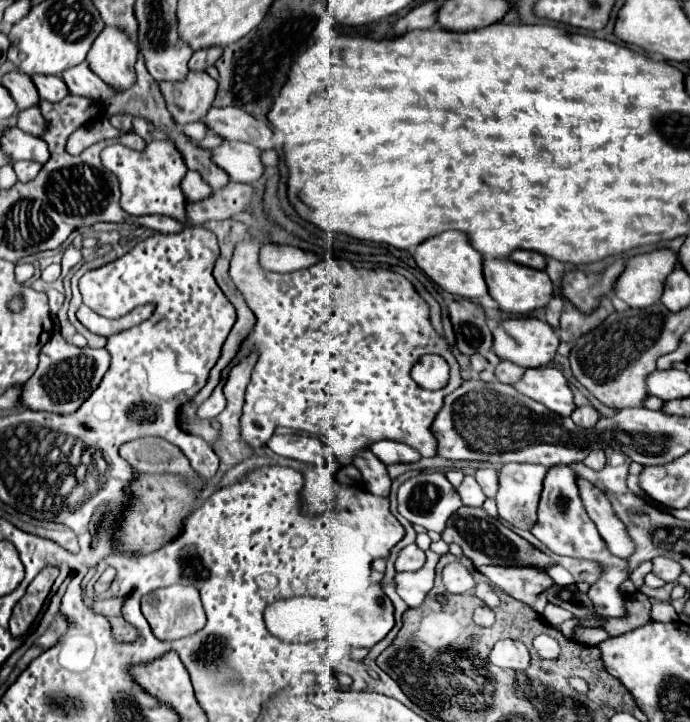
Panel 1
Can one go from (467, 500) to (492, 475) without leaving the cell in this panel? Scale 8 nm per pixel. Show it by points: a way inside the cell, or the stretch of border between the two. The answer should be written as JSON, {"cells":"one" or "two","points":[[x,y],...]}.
{"cells":"two","points":[[472,473],[475,476],[476,482],[478,482],[478,484],[480,485],[480,488],[482,488],[482,492],[484,492],[484,494],[487,497]]}

